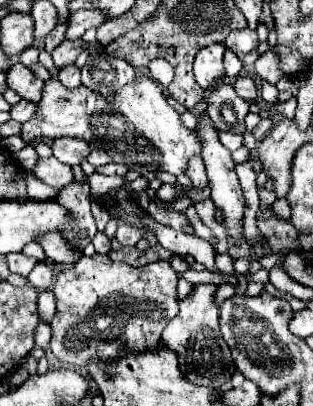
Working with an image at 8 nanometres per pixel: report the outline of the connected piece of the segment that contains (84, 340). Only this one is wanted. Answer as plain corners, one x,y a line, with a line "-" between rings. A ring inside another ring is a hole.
104,254
82,256
76,266
58,274
54,282
56,316
50,324
50,350
66,364
86,366
90,354
118,356
120,350
146,350
158,346
166,324
178,314
176,296
178,274
170,262
152,262
140,268
124,262
112,262
-
104,302
118,302
108,306

